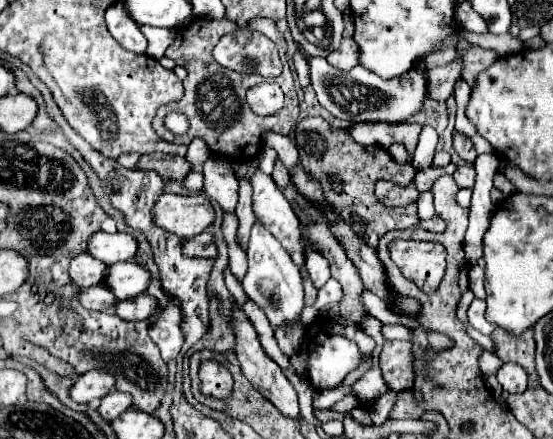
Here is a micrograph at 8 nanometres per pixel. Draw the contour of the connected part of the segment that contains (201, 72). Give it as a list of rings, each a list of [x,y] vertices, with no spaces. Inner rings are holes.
[[[197,17],[187,27],[175,31],[175,41],[167,47],[165,57],[173,59],[175,65],[181,65],[181,67],[187,69],[187,79],[183,81],[185,95],[183,95],[181,101],[175,101],[171,105],[159,108],[152,126],[158,137],[167,142],[189,145],[191,139],[195,139],[195,135],[197,135],[197,137],[201,137],[207,143],[211,153],[221,155],[225,159],[231,159],[231,155],[235,153],[237,159],[244,158],[244,162],[247,162],[257,154],[257,149],[258,153],[260,152],[262,147],[261,135],[265,131],[289,135],[293,123],[297,123],[297,117],[299,117],[299,101],[297,101],[297,93],[295,93],[295,87],[293,87],[293,75],[291,75],[291,69],[289,69],[287,57],[285,57],[287,43],[285,43],[283,33],[279,33],[275,29],[275,23],[271,19],[257,17],[255,21],[251,21],[251,29],[267,35],[275,43],[278,54],[281,53],[281,59],[283,59],[283,73],[279,77],[275,77],[273,81],[283,87],[283,91],[285,91],[285,104],[283,109],[279,111],[279,117],[259,117],[259,115],[255,115],[251,111],[251,107],[245,101],[245,93],[247,93],[249,87],[253,87],[257,83],[263,83],[265,79],[256,74],[242,74],[229,71],[229,69],[221,67],[213,59],[213,55],[211,55],[215,43],[225,33],[231,33],[235,29],[237,29],[237,25],[225,17],[222,19]],[[173,111],[181,111],[181,113],[185,113],[189,117],[191,129],[189,129],[187,135],[175,136],[165,129],[164,119],[167,113]]]

